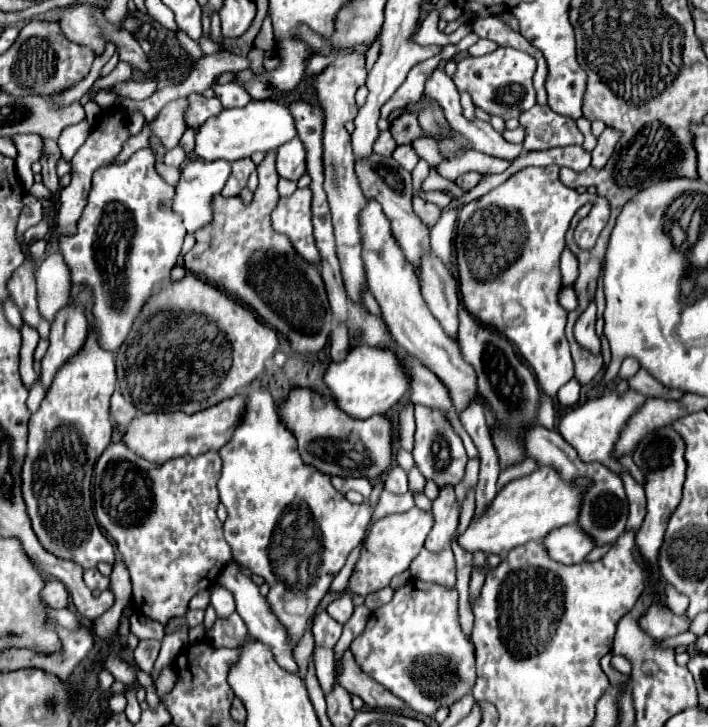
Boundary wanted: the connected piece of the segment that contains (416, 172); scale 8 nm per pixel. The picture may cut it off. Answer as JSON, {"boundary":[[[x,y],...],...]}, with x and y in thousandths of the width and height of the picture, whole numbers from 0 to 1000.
{"boundary":[[[593,220],[590,228],[582,234],[582,245],[585,245],[585,267],[590,267],[590,264],[596,261],[596,250],[599,250],[599,245],[605,242],[605,237],[607,237],[607,228],[605,228],[602,220]]]}

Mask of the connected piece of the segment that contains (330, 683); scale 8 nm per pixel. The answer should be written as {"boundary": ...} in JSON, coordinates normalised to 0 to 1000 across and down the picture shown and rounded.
{"boundary":[[[444,891],[444,913],[446,913],[446,930],[449,938],[460,952],[472,946],[472,897],[466,891]]]}

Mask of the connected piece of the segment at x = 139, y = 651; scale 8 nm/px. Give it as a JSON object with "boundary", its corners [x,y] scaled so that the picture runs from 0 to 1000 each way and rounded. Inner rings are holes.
{"boundary":[[[198,880],[192,894],[189,894],[189,908],[206,927],[212,927],[215,916],[223,905],[223,897],[226,897],[226,883],[223,880]]]}

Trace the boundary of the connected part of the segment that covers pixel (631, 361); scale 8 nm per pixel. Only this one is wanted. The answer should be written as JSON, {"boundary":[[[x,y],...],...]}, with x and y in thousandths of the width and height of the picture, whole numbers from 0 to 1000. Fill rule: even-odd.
{"boundary":[[[884,492],[884,495],[879,498],[879,503],[876,503],[873,520],[887,523],[887,520],[893,520],[893,517],[895,517],[901,509],[904,509],[904,498],[901,498],[898,492]]]}

